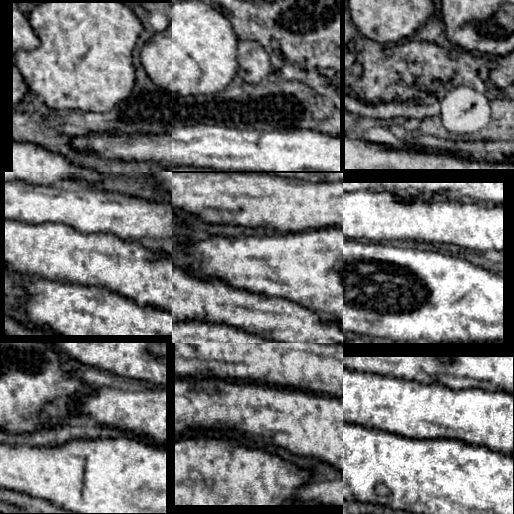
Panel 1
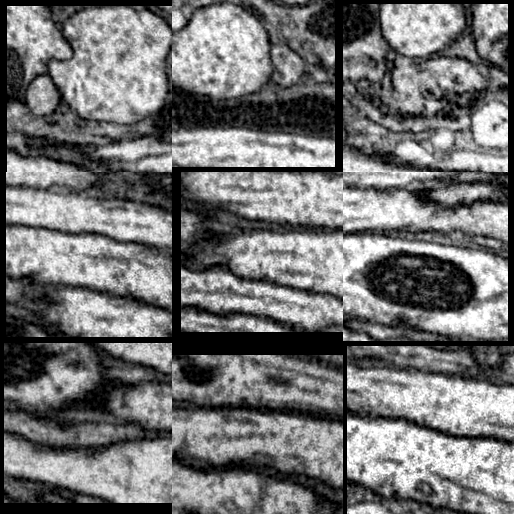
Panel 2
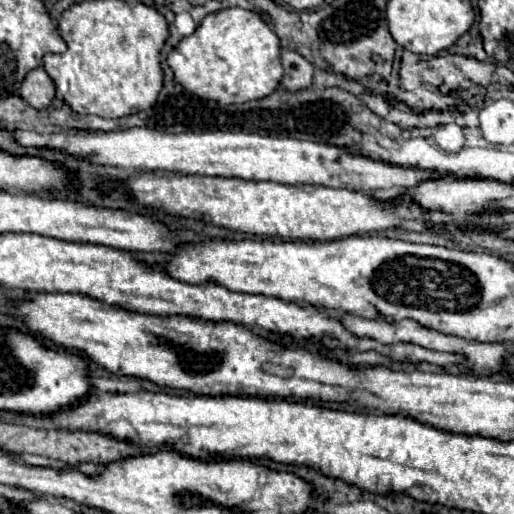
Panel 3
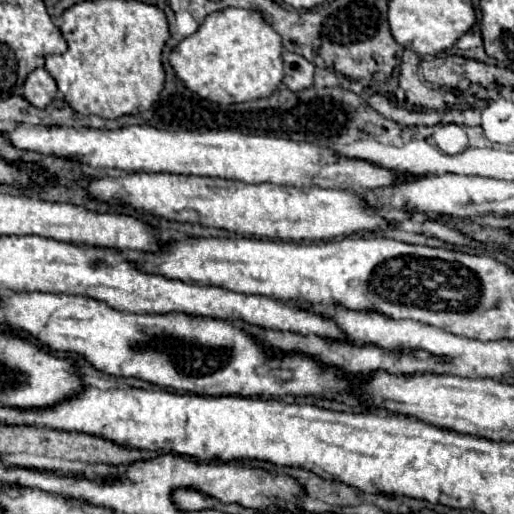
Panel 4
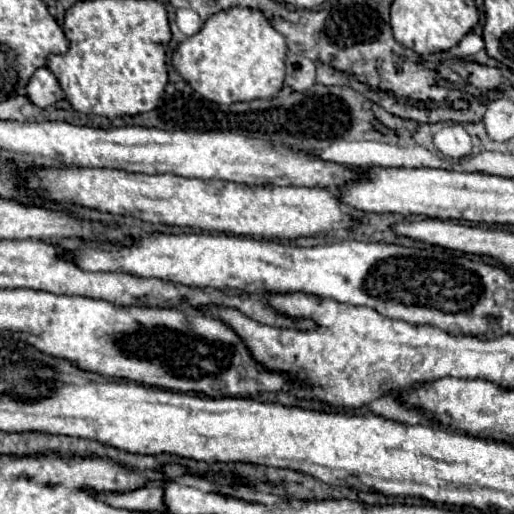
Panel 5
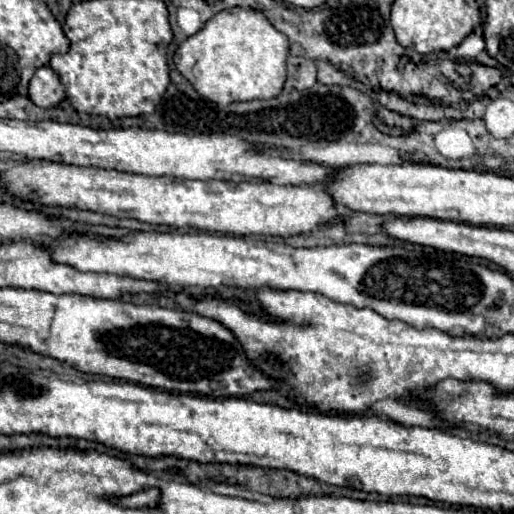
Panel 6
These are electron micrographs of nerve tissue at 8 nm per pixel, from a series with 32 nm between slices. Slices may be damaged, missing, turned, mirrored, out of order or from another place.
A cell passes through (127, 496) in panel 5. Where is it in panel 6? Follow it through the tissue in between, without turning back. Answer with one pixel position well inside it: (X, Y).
(147, 499)

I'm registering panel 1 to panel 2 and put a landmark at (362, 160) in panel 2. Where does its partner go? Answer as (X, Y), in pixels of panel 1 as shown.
(328, 148)

